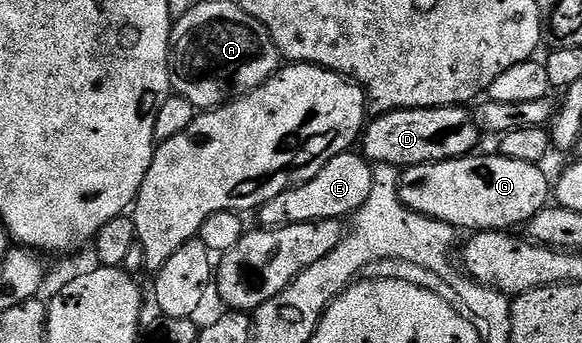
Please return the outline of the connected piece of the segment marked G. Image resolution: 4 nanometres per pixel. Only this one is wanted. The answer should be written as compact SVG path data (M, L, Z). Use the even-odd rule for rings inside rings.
M472 153L461 159L450 159L440 163L426 163L406 168L399 176L399 196L403 203L422 215L428 215L443 223L448 223L450 227L456 229L464 227L467 233L519 229L530 223L538 211L548 206L553 187L549 179L547 183L547 175L542 171L544 168L540 164L513 161L498 153L479 154Z

